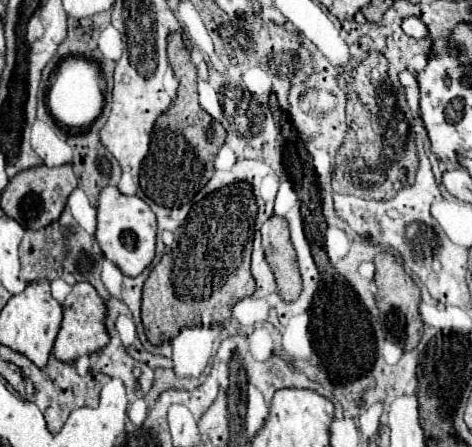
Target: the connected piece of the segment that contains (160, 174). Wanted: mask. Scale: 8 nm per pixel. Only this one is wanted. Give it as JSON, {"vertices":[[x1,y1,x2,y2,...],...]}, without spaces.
{"vertices":[[179,33,167,37,167,55,173,73,179,79,179,89,171,109,155,123,151,149,141,171,141,189,157,205,173,209,189,203,189,199,193,199,213,177,213,161,225,143,225,129,219,121,209,117,197,101,197,71]]}

